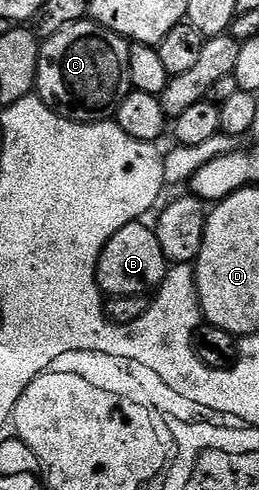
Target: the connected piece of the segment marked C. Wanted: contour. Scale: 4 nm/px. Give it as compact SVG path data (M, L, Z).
M89 17L80 20L76 25L68 25L41 44L38 52L36 94L56 114L74 123L101 123L109 120L117 112L124 96L132 90L128 73L129 52L130 43L123 35L112 33Z

